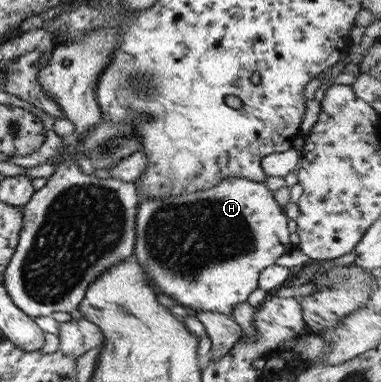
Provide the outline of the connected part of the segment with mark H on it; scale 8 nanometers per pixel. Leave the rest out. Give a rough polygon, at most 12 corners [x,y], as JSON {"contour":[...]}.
{"contour":[[264,182],[139,201],[155,292],[230,315],[293,247]]}

